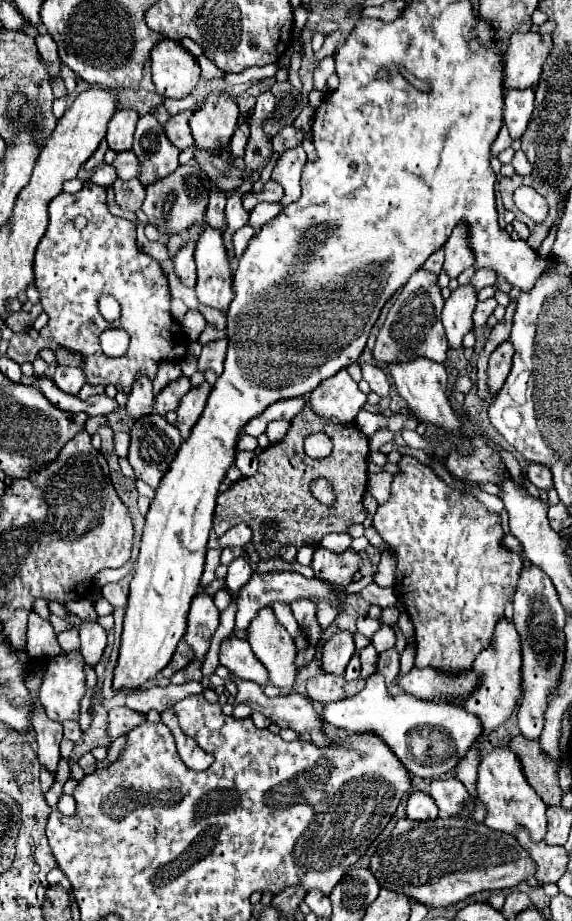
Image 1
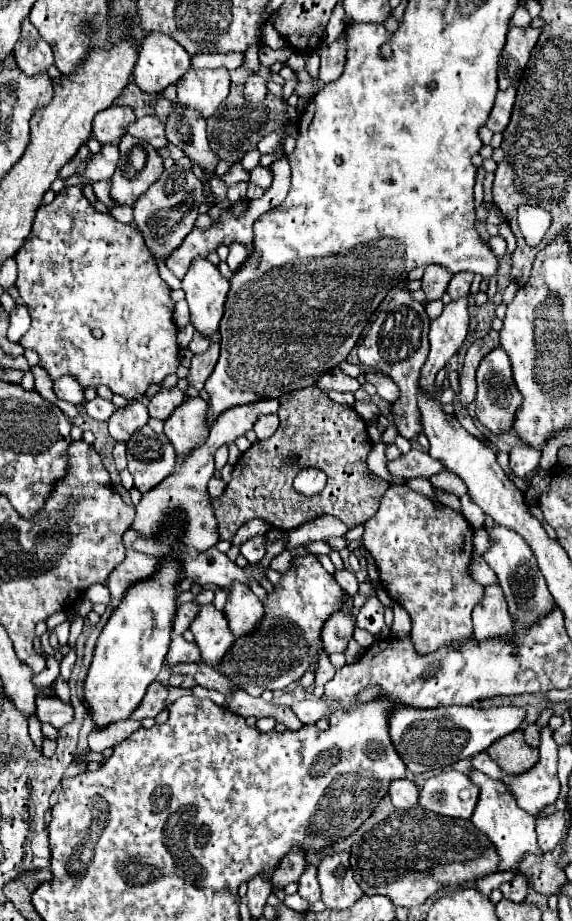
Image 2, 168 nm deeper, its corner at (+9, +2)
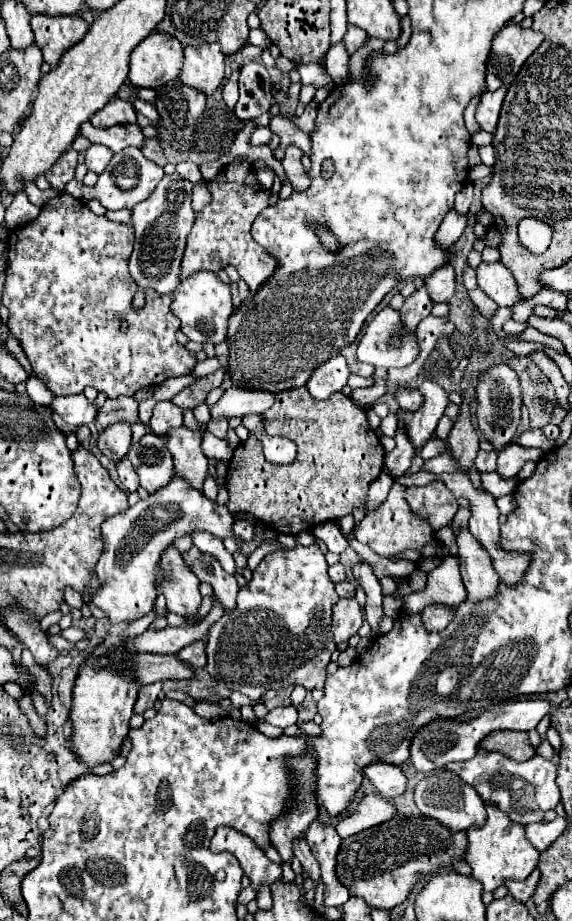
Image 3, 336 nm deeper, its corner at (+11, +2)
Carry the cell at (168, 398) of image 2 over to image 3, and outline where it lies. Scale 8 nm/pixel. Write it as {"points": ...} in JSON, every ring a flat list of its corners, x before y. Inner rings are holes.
{"points":[[157,402,155,404,153,416,151,416,151,422,149,422,149,428,155,434,161,432,161,436,163,436,169,428,175,428,175,426,181,426,181,424,183,424,181,408,173,406,171,402]]}

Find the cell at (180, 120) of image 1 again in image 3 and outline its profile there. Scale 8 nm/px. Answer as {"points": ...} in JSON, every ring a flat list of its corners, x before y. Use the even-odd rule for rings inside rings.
{"points":[[85,122,81,126,81,134,85,138,89,138,93,144,103,144,109,146,113,152,121,152,127,146,137,146,143,148,145,144,145,134,141,132,141,128,137,124,117,124,113,128,93,128,91,122]]}

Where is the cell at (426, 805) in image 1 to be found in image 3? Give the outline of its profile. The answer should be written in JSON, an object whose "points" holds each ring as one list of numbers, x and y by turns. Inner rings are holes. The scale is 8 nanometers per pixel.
{"points":[[383,762,371,764,365,768,365,776,373,782,379,794,387,800,403,796,405,786,407,786,405,774,401,772,399,766,393,766,393,764,383,764]]}

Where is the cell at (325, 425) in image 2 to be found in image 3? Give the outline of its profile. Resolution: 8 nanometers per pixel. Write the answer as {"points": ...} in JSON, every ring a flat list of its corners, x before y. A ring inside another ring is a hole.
{"points":[[289,388,275,396,273,408,263,412,263,418,267,434,285,436,297,444,297,460,289,466,273,466,265,460,261,452,261,442,255,436,249,436,247,442,241,442,233,450,225,480,225,488,229,490,229,500,225,506,231,514,247,512,265,526,271,526,277,534,299,534,305,530,313,530,321,522,353,514,355,508,365,512,367,492,371,482,383,470,385,450,377,434,369,428,365,410,361,406,353,404,353,400,341,392,337,392,329,400,313,400,307,388]]}

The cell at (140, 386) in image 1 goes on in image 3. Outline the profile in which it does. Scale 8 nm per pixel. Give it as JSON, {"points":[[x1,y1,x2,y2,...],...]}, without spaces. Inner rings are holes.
{"points":[[111,424,105,428,105,432,99,434,97,446,107,458,119,462,131,446,131,424]]}

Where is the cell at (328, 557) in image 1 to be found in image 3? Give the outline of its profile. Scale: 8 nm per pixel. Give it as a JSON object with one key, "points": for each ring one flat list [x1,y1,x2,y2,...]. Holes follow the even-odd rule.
{"points":[[317,544,297,546,293,550,277,550,267,554,253,572,253,580,247,588,239,590,237,608,225,612,207,634,207,666,205,670,221,680,229,690,241,692,251,700,259,700,267,690,279,690,285,686,301,684,307,690,323,688,325,668,335,650,331,636,331,608,337,604,339,594,335,582,329,580,327,562]]}

